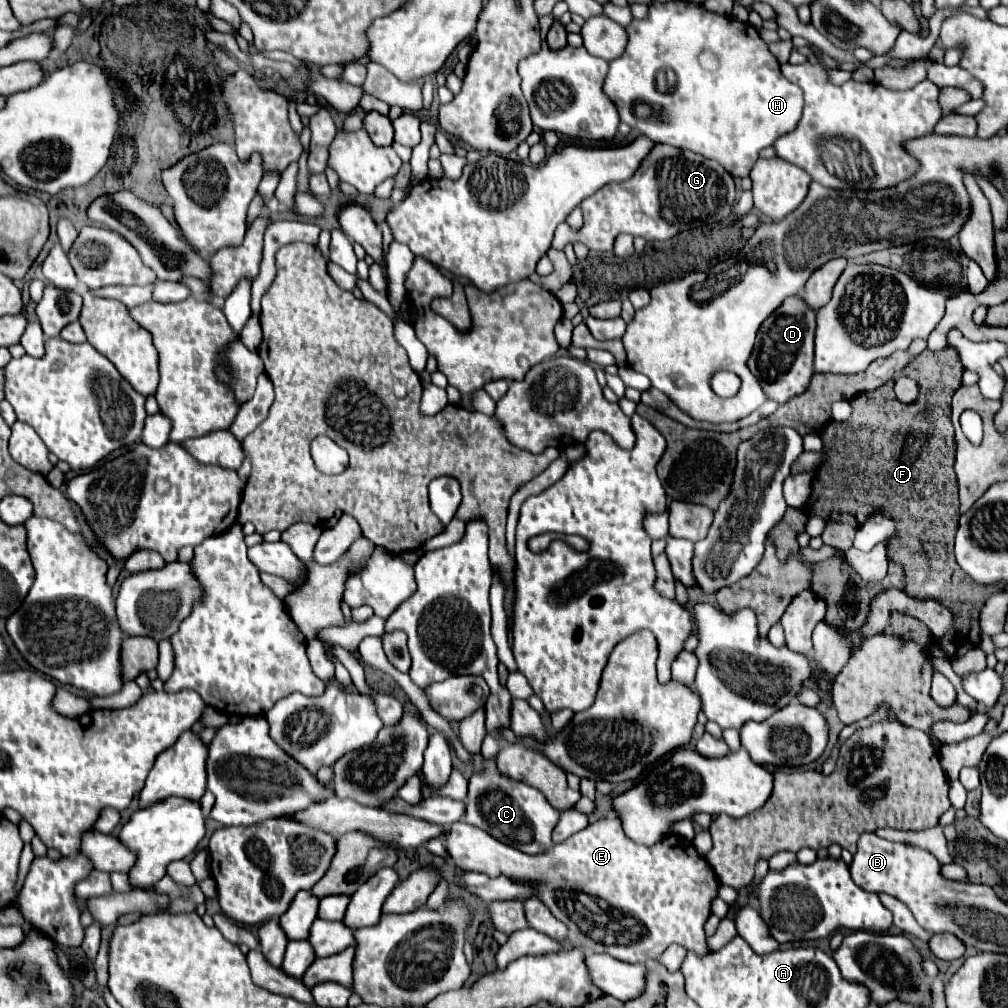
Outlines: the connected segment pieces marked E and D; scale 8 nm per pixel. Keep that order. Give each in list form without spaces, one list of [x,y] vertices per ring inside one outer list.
[[[603,818],[589,824],[581,834],[573,834],[565,842],[555,844],[549,852],[529,856],[513,850],[513,846],[505,846],[485,830],[457,822],[449,830],[445,846],[451,862],[461,870],[483,872],[487,876],[507,876],[531,886],[535,890],[535,898],[539,898],[555,918],[567,924],[569,936],[587,952],[605,952],[631,964],[657,960],[671,944],[679,944],[697,956],[705,956],[709,952],[705,922],[711,916],[711,904],[717,898],[719,882],[705,858],[699,856],[695,846],[681,836],[669,834],[653,846],[641,846],[625,836],[619,818]]]
[[[787,298],[777,312],[773,312],[763,324],[755,340],[755,348],[749,356],[749,370],[757,376],[765,396],[777,404],[789,402],[807,390],[813,376],[813,334],[815,334],[815,312],[805,306],[799,298]]]

